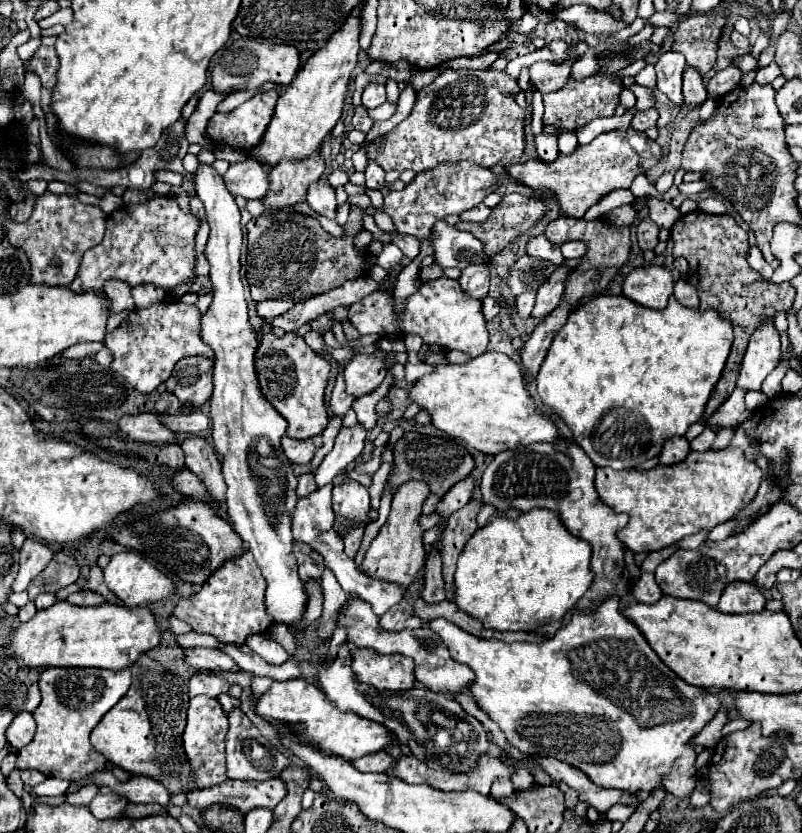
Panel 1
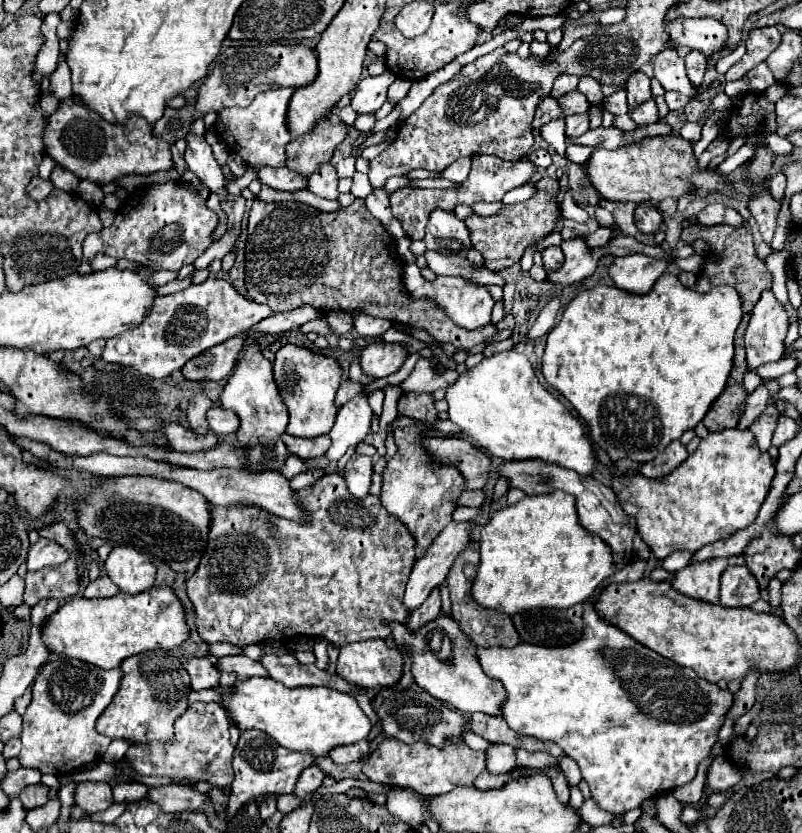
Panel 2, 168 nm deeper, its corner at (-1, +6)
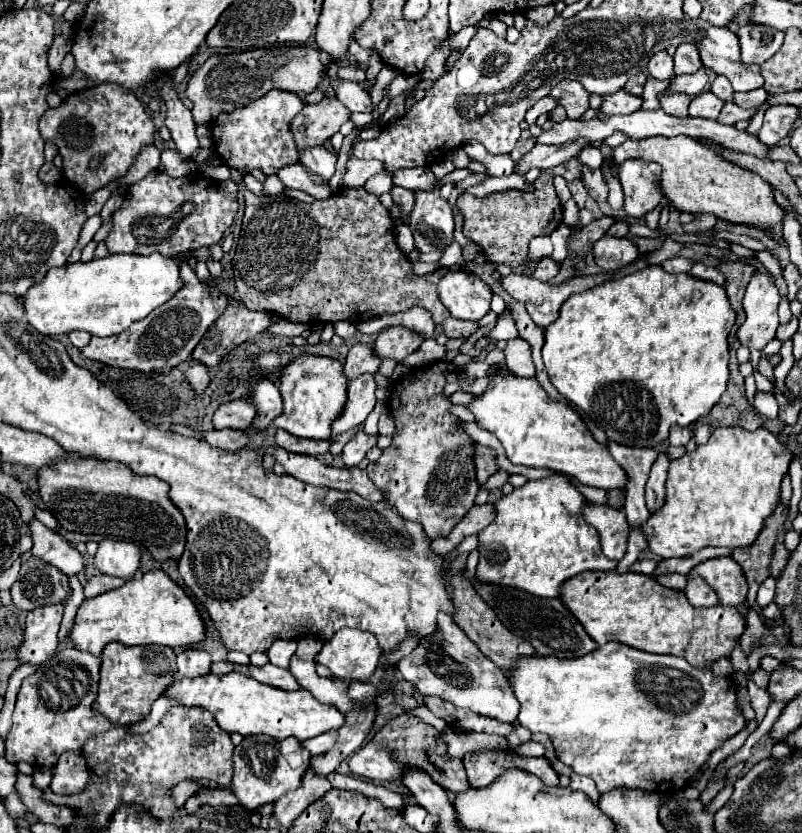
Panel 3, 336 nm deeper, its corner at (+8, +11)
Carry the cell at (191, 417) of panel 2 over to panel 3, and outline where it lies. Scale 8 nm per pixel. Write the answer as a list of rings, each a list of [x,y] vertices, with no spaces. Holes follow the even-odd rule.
[[[188,360],[188,370],[186,370],[186,380],[190,382],[190,386],[198,392],[198,394],[202,394],[206,388],[208,388],[208,384],[210,384],[210,372],[208,372],[208,368],[202,364],[202,362],[198,362],[198,360]]]

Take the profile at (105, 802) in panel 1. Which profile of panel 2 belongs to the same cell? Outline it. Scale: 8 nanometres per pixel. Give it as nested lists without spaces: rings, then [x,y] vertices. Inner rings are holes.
[[[79,783],[75,789],[75,803],[89,815],[105,811],[113,803],[109,783]]]

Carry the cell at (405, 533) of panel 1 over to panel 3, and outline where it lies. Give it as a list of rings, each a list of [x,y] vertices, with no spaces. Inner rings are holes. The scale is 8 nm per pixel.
[[[436,362],[416,368],[396,380],[390,396],[390,412],[396,420],[394,442],[378,462],[368,464],[370,480],[386,490],[386,500],[408,520],[424,526],[430,538],[446,536],[474,506],[480,488],[474,468],[476,442],[464,432],[462,422],[450,412],[450,396],[444,394],[444,374],[456,372],[452,362]]]

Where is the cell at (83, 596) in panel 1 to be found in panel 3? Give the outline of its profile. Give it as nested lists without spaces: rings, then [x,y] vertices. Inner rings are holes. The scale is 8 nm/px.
[[[100,574],[100,576],[92,576],[88,580],[88,584],[84,586],[84,594],[86,594],[86,598],[94,598],[94,596],[100,596],[100,594],[104,594],[108,590],[116,590],[116,588],[120,588],[124,584],[126,584],[126,580],[122,580],[118,576]]]

